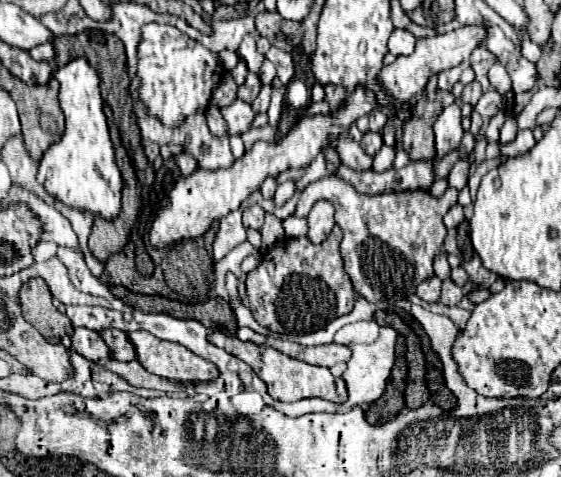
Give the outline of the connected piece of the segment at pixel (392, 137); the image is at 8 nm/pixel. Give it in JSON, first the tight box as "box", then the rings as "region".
{"box":[383,77,455,161],"region":[[[431,77],[429,85],[425,87],[423,95],[419,97],[417,105],[413,107],[413,117],[405,125],[401,125],[401,121],[397,121],[397,117],[387,119],[387,125],[383,129],[383,141],[385,141],[385,145],[389,145],[393,149],[407,151],[407,155],[409,155],[411,161],[429,161],[435,159],[436,149],[435,137],[433,137],[433,123],[439,117],[439,113],[443,111],[443,107],[451,105],[453,101],[455,101],[455,95],[449,93],[449,91],[441,91],[437,87],[437,77]]]}

